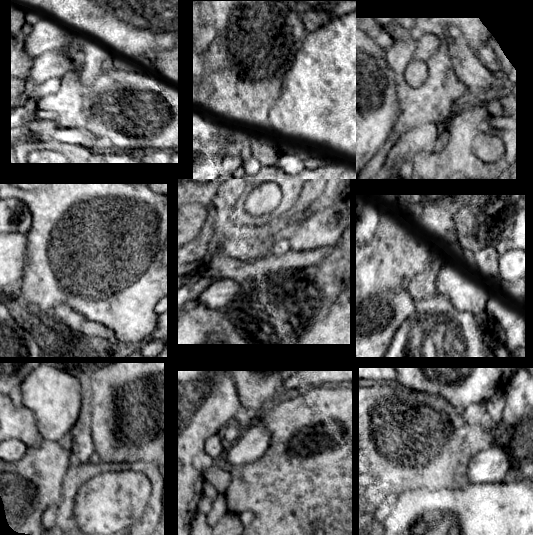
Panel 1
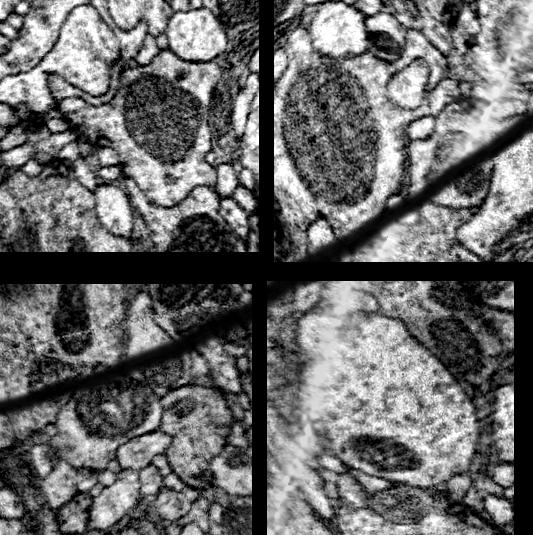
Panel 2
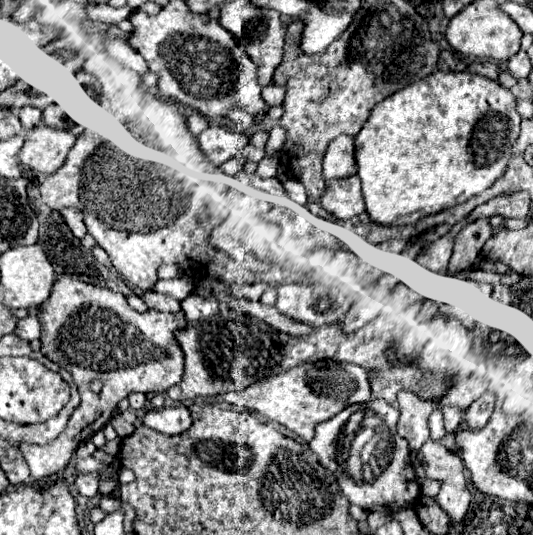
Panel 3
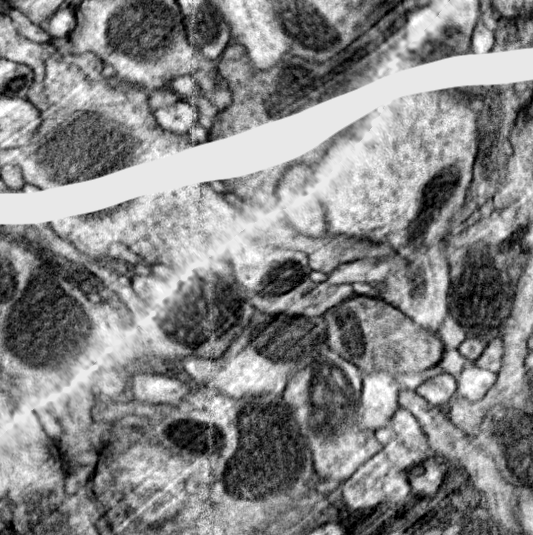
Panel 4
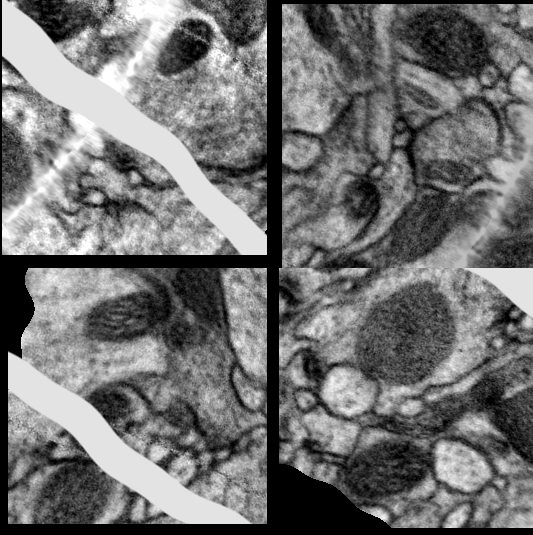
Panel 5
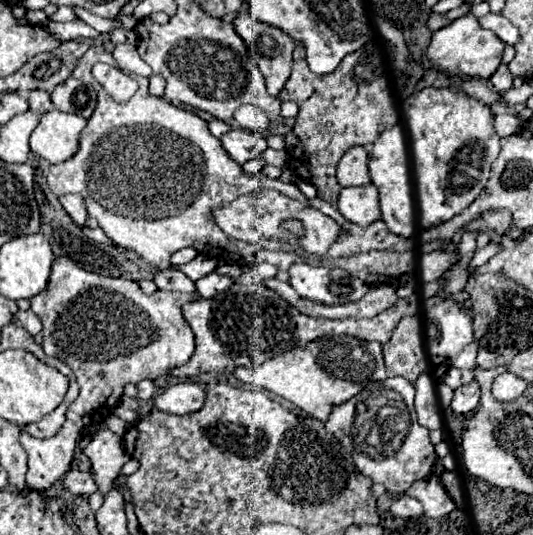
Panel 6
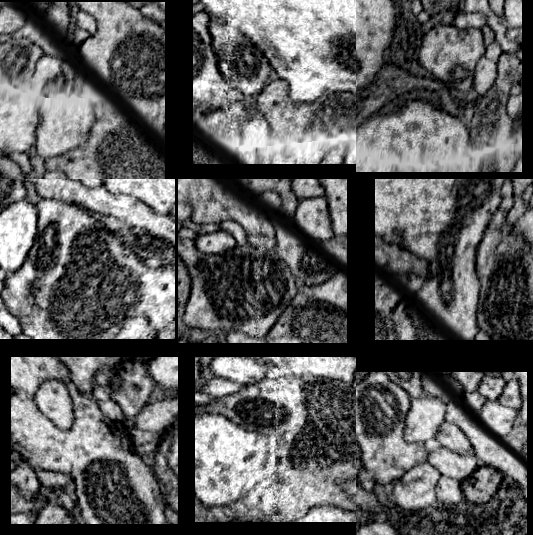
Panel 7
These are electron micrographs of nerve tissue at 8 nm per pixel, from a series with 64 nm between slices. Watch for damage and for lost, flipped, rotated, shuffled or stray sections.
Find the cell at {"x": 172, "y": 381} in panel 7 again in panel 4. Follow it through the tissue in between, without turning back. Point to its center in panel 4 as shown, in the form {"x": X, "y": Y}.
{"x": 110, "y": 384}

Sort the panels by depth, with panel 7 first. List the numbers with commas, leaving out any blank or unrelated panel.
7, 4, 5, 2, 6, 3, 1

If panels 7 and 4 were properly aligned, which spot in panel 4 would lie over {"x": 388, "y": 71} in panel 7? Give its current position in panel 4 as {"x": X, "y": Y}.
{"x": 370, "y": 47}

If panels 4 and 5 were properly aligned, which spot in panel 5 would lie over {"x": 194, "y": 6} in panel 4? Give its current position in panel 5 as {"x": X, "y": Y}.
{"x": 69, "y": 446}

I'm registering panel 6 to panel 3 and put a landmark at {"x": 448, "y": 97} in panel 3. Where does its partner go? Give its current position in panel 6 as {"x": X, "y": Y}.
{"x": 429, "y": 115}

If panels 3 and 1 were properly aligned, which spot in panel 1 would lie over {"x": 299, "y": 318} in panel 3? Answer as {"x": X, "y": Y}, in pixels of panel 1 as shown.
{"x": 317, "y": 243}

